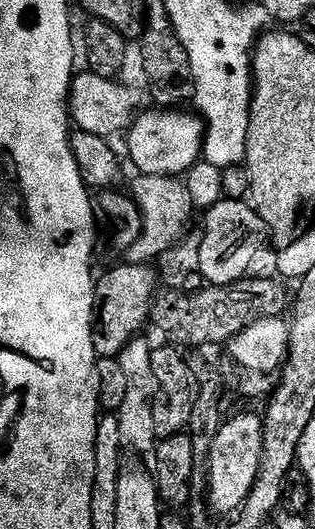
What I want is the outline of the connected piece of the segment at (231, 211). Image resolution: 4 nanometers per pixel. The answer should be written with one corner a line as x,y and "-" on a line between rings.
226,198
218,200
211,208
206,209
204,216
207,217
203,220
203,241
199,244
197,269
204,275
208,285
225,287
226,284
235,284
252,271
251,263
258,258
259,251
263,248
263,236
265,240
263,220
251,208
250,203

